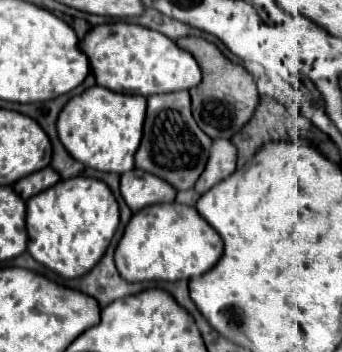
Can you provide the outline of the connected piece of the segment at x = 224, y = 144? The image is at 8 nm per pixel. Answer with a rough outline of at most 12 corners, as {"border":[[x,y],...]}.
{"border":[[213,139],[195,191],[201,195],[235,171],[235,145]]}

